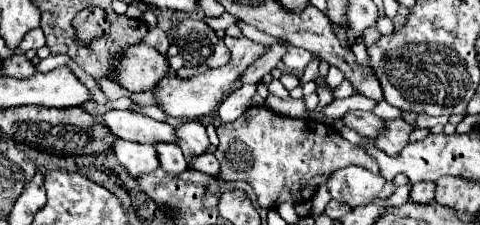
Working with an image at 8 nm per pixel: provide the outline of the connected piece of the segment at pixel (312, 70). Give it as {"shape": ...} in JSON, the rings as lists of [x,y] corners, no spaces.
{"shape":[[[316,54],[313,55],[313,60],[308,64],[303,75],[300,77],[300,85],[307,82],[315,81],[319,74],[320,57]]]}

